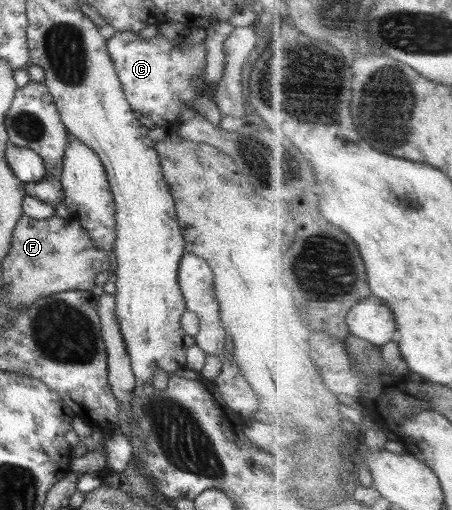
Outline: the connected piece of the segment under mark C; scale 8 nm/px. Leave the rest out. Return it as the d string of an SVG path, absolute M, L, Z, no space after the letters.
M127 31L116 32L106 44L137 120L149 129L179 122L183 106L192 106L195 102L195 76L205 76L205 43L187 43L187 37L181 34L173 39L160 33L149 39L140 39L138 33Z

